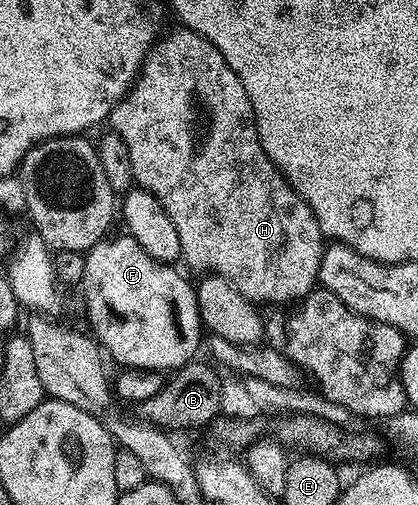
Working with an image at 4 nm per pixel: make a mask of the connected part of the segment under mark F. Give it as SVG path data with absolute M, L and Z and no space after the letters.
M108 236L92 250L86 251L81 289L87 301L87 310L91 313L90 333L105 351L106 357L120 362L120 367L174 372L198 355L195 353L199 350L199 341L205 338L195 286L187 283L186 276L178 274L174 265L153 260L153 256L149 256L137 240L122 237Z

